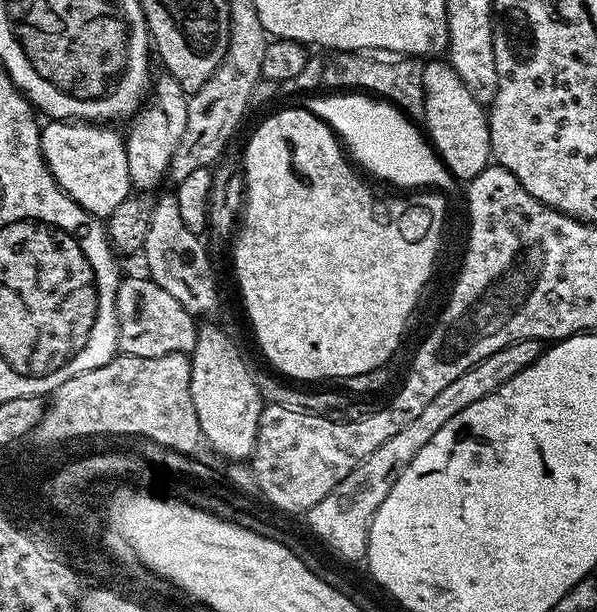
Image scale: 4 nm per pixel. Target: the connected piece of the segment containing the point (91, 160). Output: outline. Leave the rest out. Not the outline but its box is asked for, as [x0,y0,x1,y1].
[40,120,132,218]

